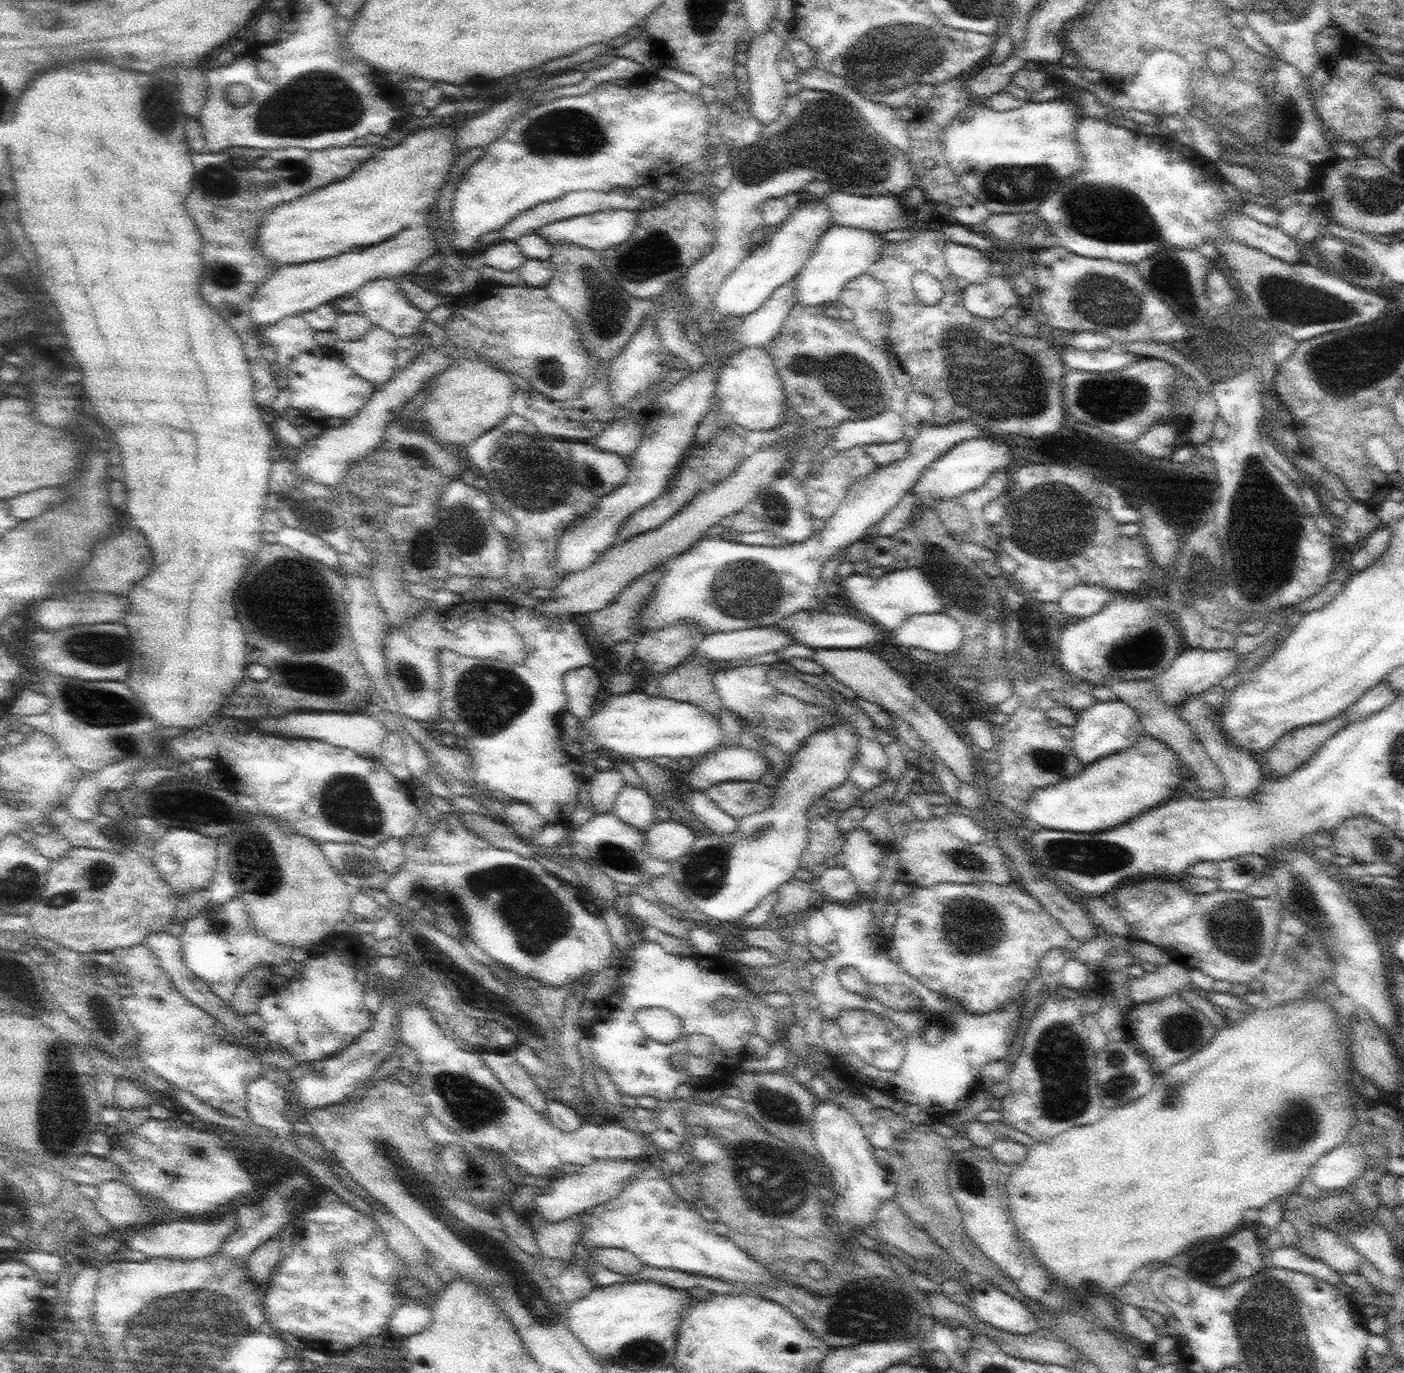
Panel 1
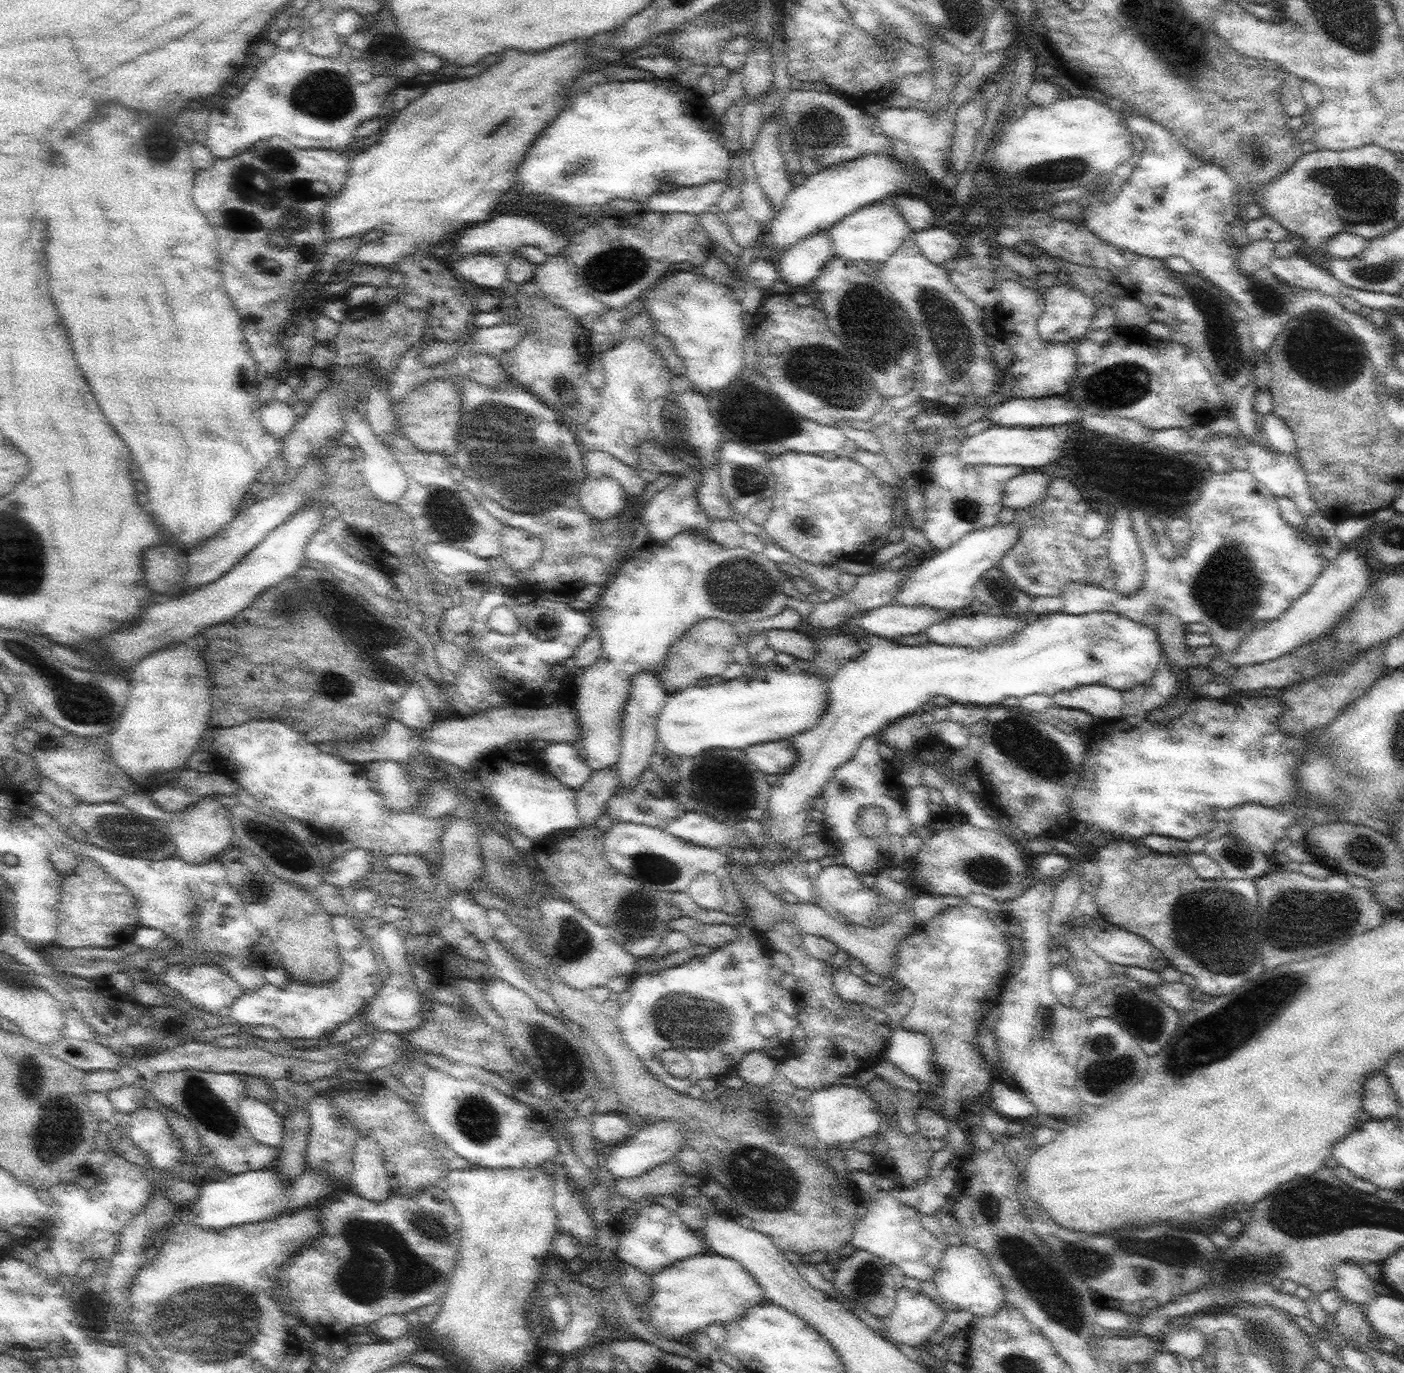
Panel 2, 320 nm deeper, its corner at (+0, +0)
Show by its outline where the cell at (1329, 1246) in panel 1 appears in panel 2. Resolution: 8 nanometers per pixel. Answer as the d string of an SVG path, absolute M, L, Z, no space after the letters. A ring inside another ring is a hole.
M1343 1262L1336 1267L1336 1288L1342 1297L1364 1306L1377 1297L1375 1280L1364 1266Z

